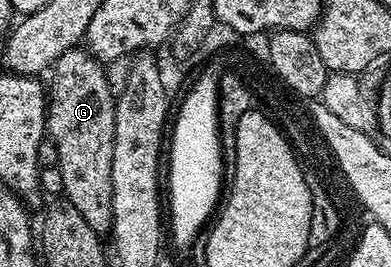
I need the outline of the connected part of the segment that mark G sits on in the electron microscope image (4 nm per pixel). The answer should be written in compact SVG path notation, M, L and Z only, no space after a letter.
M73 49L62 53L62 57L58 57L58 61L50 69L50 76L51 75L52 84L49 82L46 87L46 110L48 113L46 135L50 143L56 146L56 159L60 162L60 183L64 186L64 191L62 191L63 198L68 199L70 205L74 205L74 209L78 209L78 213L82 213L82 218L86 220L86 225L90 225L90 229L94 229L97 235L101 237L107 236L112 225L112 210L114 209L112 162L114 161L114 113L116 112L116 99L108 83L108 73L105 64L91 55L87 49Z

